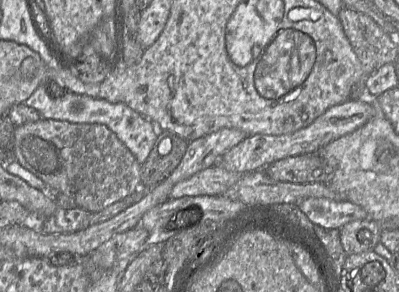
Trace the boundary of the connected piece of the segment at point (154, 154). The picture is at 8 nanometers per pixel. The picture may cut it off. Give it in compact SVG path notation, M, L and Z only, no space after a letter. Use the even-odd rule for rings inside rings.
M172 131L160 132L150 154L141 164L142 184L152 188L168 178L180 164L188 144L188 140Z

